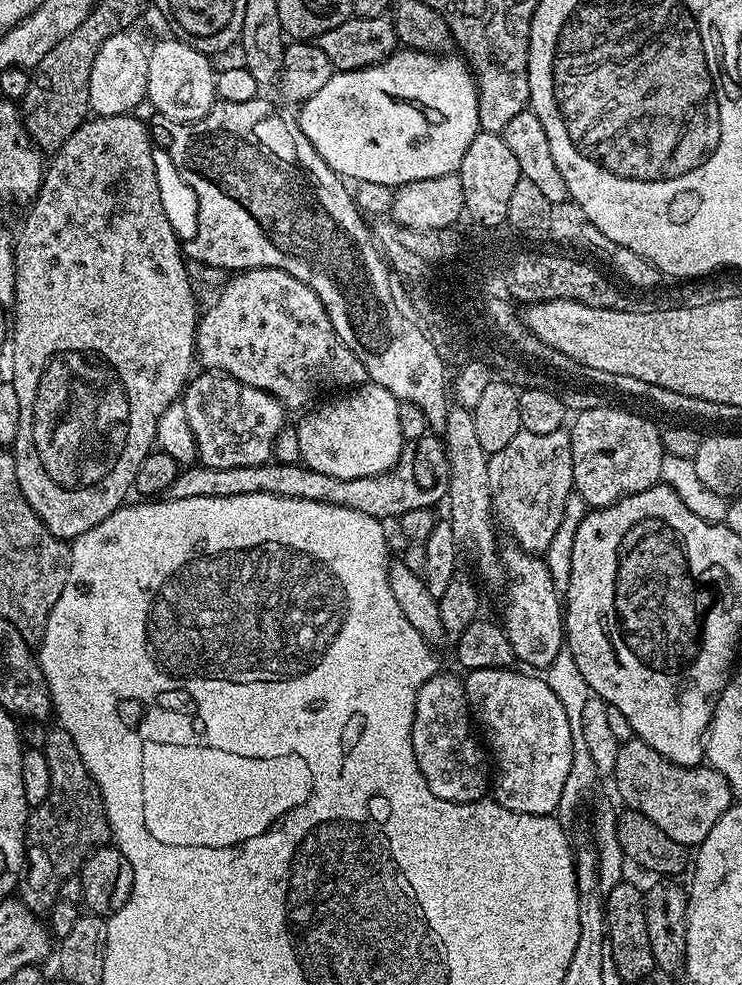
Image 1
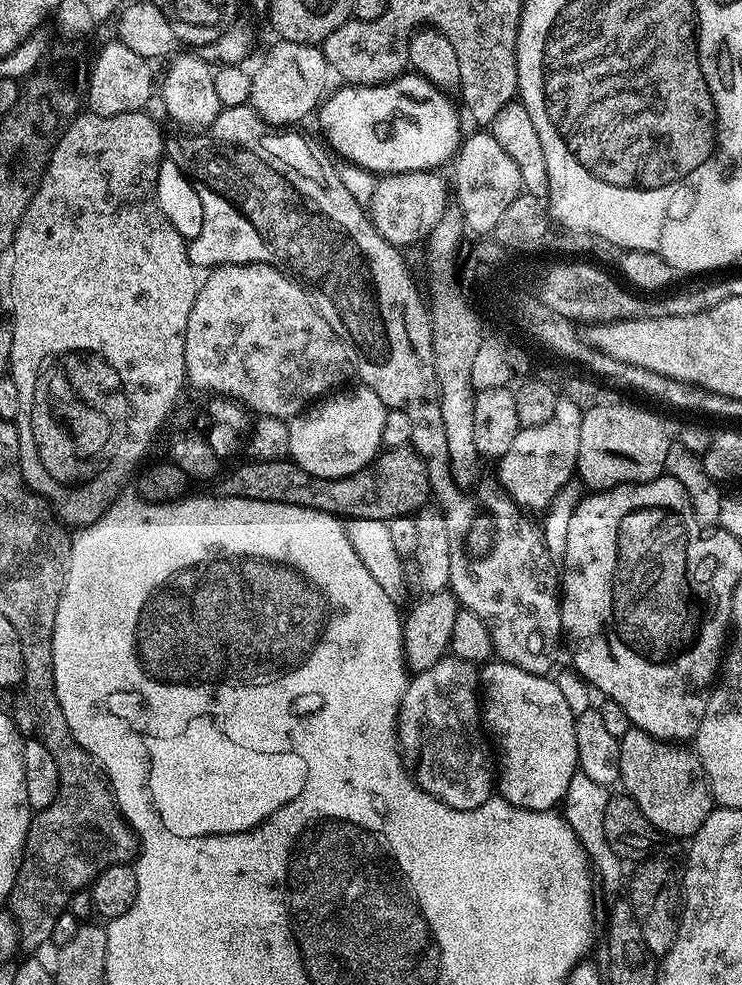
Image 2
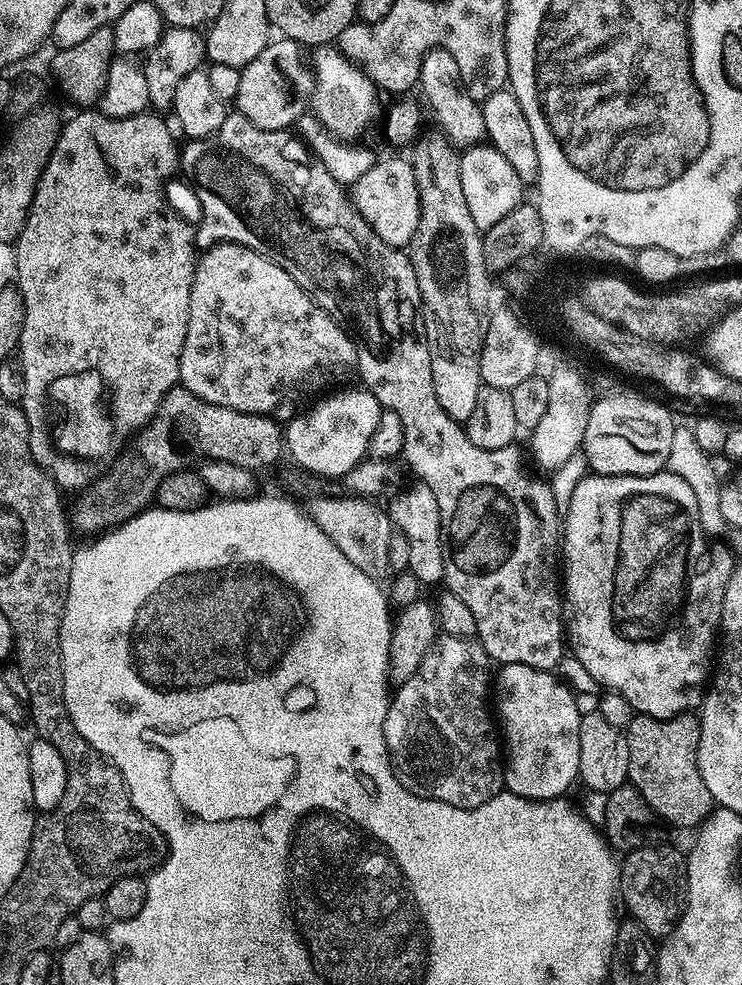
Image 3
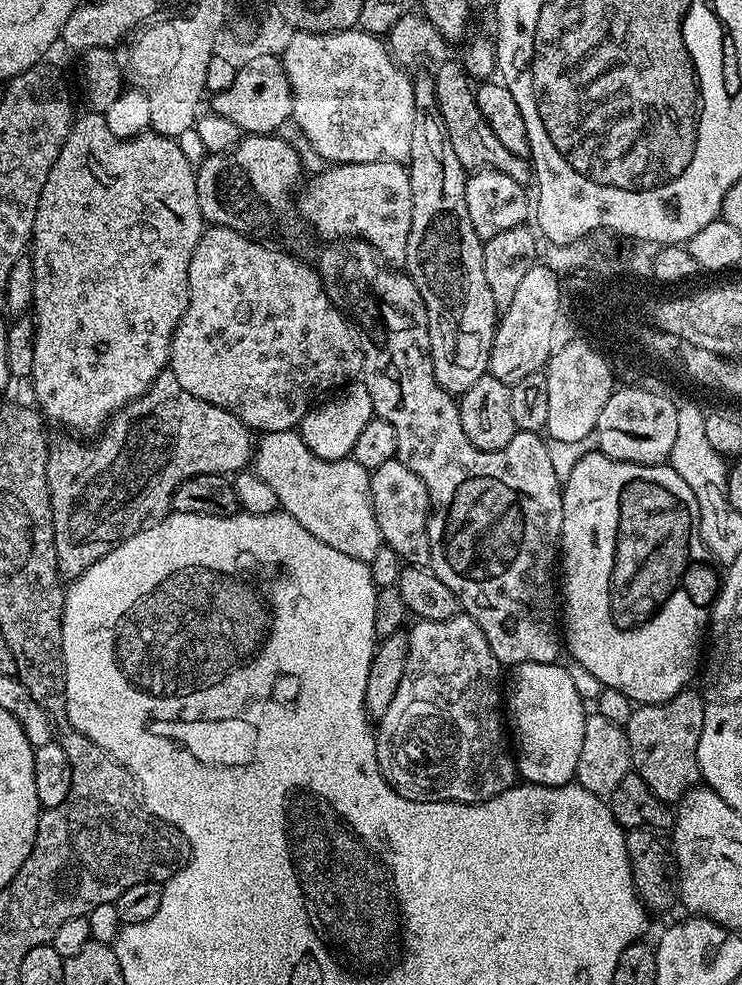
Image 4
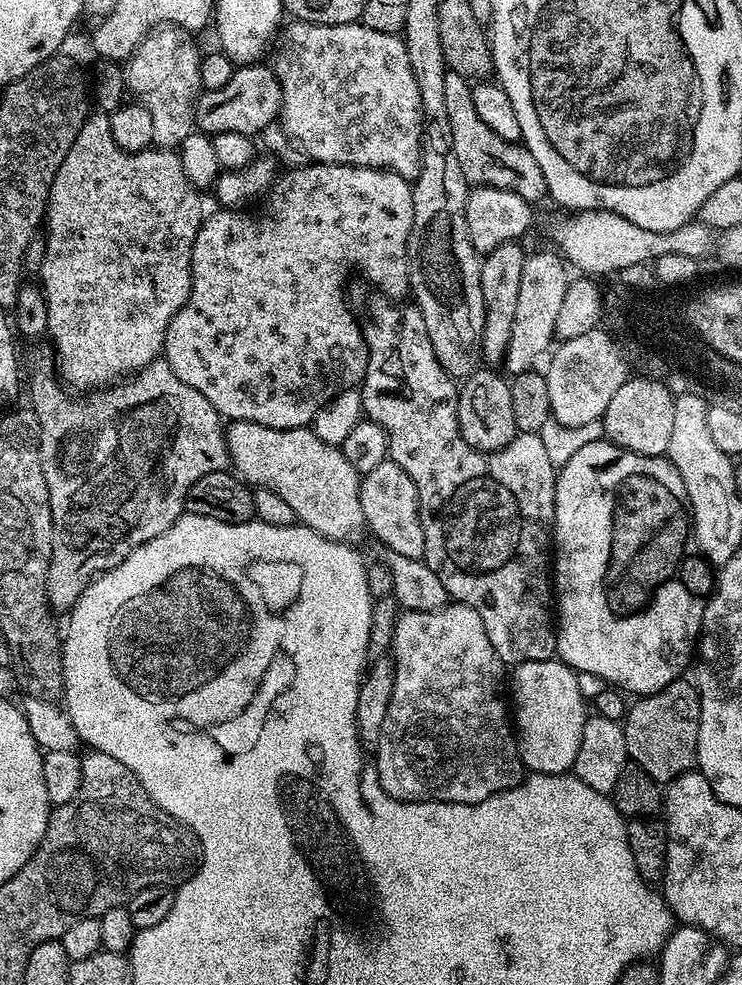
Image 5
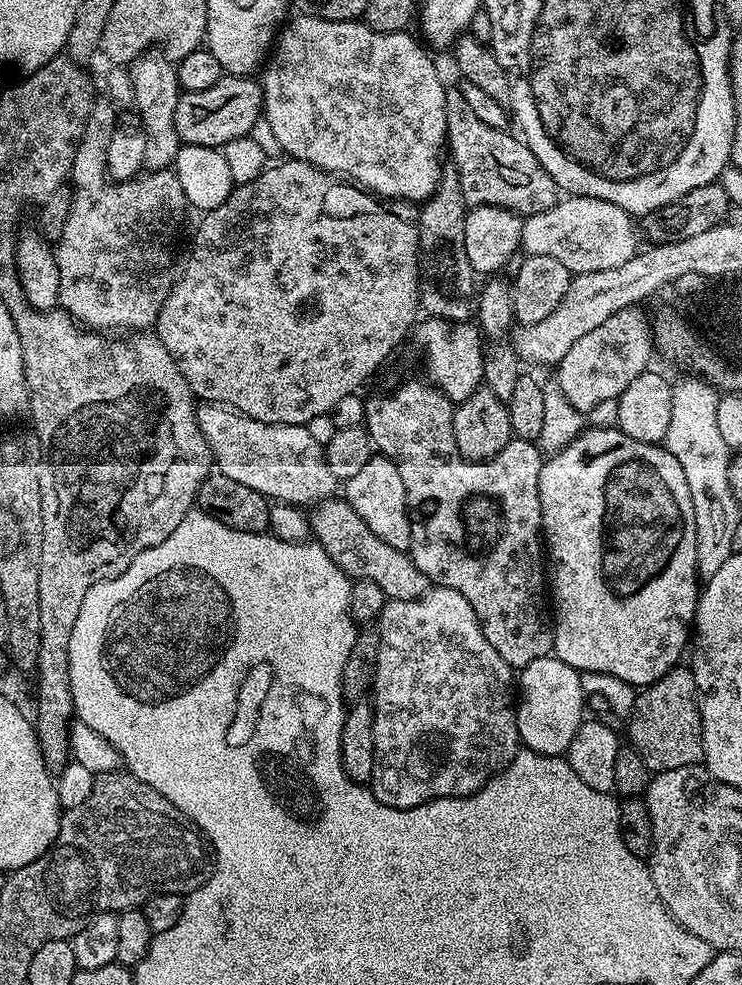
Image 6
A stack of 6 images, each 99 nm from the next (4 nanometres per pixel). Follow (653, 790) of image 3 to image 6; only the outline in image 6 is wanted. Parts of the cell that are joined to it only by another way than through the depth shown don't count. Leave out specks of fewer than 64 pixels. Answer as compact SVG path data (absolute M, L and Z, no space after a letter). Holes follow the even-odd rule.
M691 667L671 668L662 678L647 685L637 695L636 704L627 717L631 747L646 762L649 773L674 770L678 766L699 764L704 758L700 702Z

